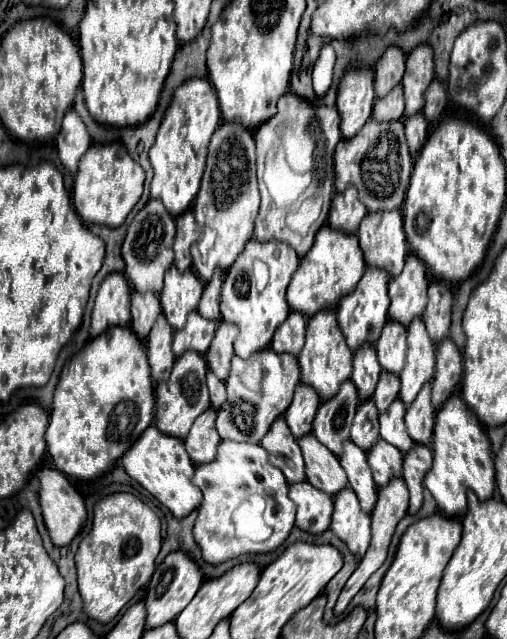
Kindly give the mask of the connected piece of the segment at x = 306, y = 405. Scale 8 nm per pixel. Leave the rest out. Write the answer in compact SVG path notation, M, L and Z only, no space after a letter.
M300 384L296 388L294 400L286 410L286 424L292 430L294 438L302 438L312 432L312 420L318 410L318 404L320 398L316 396L316 392L312 392L312 388L308 388L306 384Z

